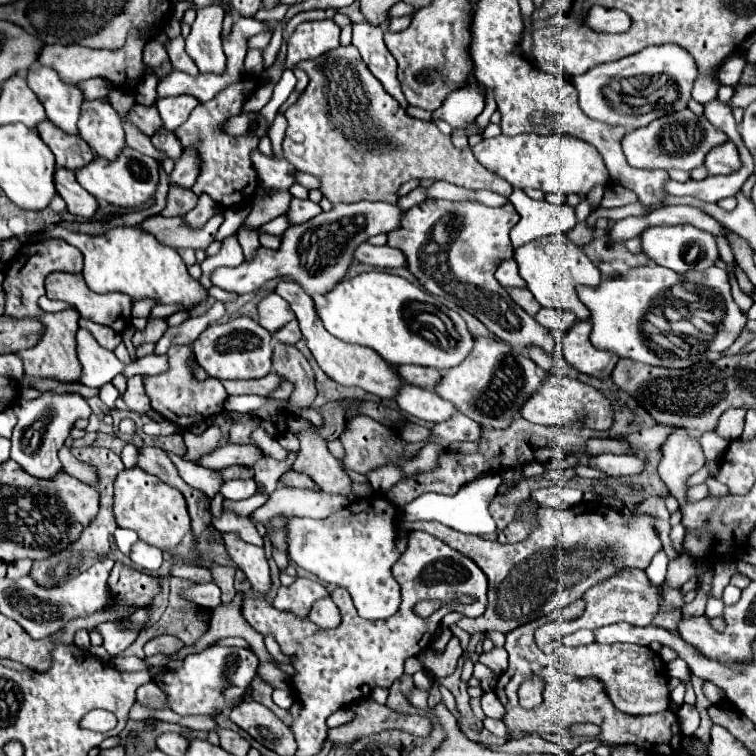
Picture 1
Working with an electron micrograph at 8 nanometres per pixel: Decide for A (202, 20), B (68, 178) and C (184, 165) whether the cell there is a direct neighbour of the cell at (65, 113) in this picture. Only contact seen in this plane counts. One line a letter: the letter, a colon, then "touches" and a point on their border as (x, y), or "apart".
A: apart
B: apart
C: apart

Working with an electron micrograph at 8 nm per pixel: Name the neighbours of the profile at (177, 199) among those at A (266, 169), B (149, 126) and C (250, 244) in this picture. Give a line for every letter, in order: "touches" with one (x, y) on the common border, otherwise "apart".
A: apart
B: apart
C: apart

